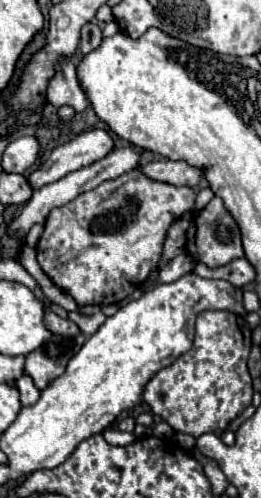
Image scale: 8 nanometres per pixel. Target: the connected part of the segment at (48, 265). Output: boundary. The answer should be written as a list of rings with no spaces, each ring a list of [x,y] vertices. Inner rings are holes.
[[[135,169],[53,209],[35,247],[37,263],[79,305],[121,303],[159,267],[167,227],[185,211],[195,213],[193,203],[191,187],[157,183]]]

